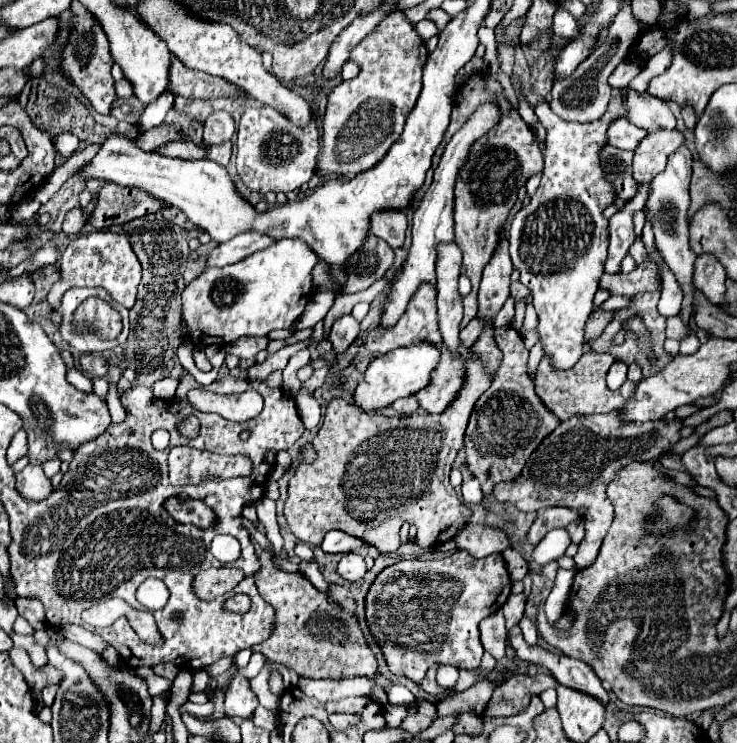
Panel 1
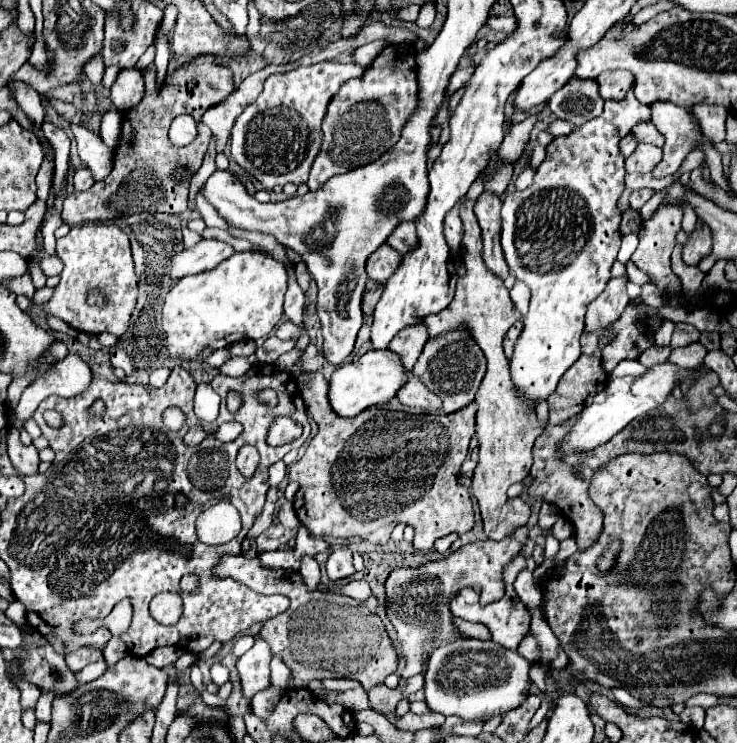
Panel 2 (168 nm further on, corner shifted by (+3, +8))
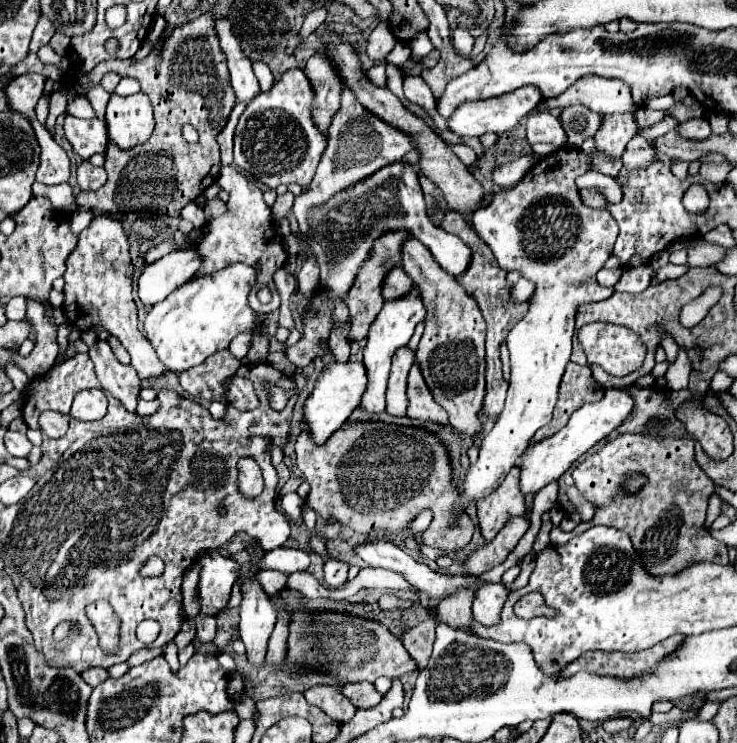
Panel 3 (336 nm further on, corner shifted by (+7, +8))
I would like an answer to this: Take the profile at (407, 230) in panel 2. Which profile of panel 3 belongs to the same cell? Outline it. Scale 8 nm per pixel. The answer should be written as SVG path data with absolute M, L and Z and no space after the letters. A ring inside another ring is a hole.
M410 237L402 247L402 269L408 277L418 285L422 303L426 305L426 321L424 321L424 335L420 339L416 361L422 367L422 375L426 379L428 389L432 391L436 403L440 403L448 417L450 425L474 437L482 429L480 413L482 401L486 393L486 323L474 299L458 285L456 277L446 273L432 257L432 253L414 237Z

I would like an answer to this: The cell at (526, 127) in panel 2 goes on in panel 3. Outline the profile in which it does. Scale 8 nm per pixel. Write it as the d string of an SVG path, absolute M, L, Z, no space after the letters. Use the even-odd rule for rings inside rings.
M584 77L574 83L568 91L558 97L544 99L538 103L536 109L549 110L564 108L569 105L586 105L588 109L600 115L612 113L632 113L636 109L630 89L618 79L604 79L604 77Z

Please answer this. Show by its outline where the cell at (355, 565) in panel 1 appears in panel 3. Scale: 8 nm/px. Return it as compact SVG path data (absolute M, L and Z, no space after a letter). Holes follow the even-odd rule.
M322 551L322 557L326 559L326 565L324 565L324 579L330 587L340 587L346 583L348 579L348 563L344 561L336 561L332 557L328 557L328 553Z

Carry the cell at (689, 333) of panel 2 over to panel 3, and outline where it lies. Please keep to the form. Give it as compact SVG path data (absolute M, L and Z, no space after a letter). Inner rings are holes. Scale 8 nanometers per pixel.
M680 349L676 363L670 365L666 371L666 387L674 389L674 391L686 389L688 387L688 375L690 375L690 361L688 361L686 351Z

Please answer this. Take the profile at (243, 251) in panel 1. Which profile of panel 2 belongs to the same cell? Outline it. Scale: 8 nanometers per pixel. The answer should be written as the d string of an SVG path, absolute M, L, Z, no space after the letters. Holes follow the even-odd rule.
M202 239L192 249L184 249L182 253L176 253L172 257L170 277L180 279L180 277L186 277L186 275L194 275L194 273L214 269L224 259L228 259L232 253L234 253L234 247L224 243L224 241Z

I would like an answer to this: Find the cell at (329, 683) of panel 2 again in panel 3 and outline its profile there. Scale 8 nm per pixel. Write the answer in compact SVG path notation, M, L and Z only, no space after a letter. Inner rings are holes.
M316 685L310 687L304 697L320 707L322 711L328 713L328 717L332 717L338 723L346 723L352 719L352 715L356 713L356 707L350 705L350 701L346 701L346 697L342 697L340 687L336 689L336 685Z

